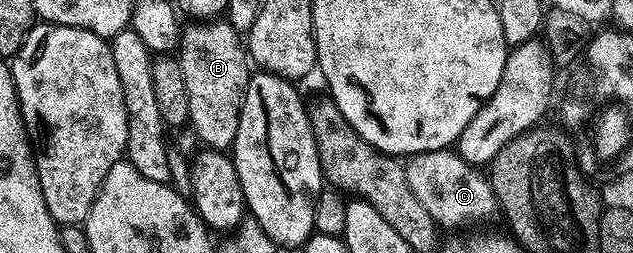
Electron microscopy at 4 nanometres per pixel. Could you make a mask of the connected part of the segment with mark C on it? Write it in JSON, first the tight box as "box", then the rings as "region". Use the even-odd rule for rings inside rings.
{"box":[405,150,499,228],"region":[[[457,150],[429,151],[409,156],[405,160],[406,176],[412,193],[420,200],[420,205],[432,213],[439,228],[462,227],[465,223],[478,223],[499,210],[498,198],[490,188],[490,180],[482,175],[477,166],[465,163]]]}

